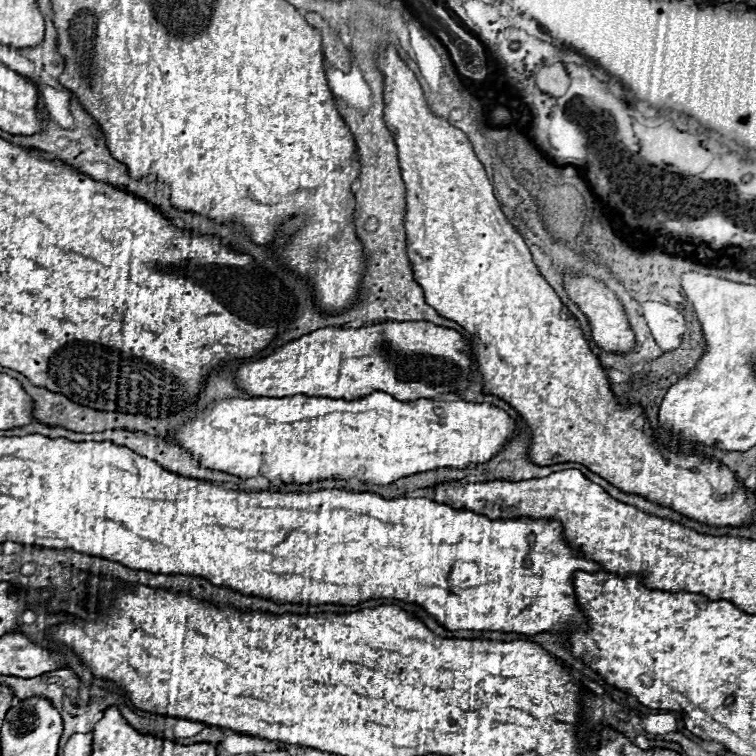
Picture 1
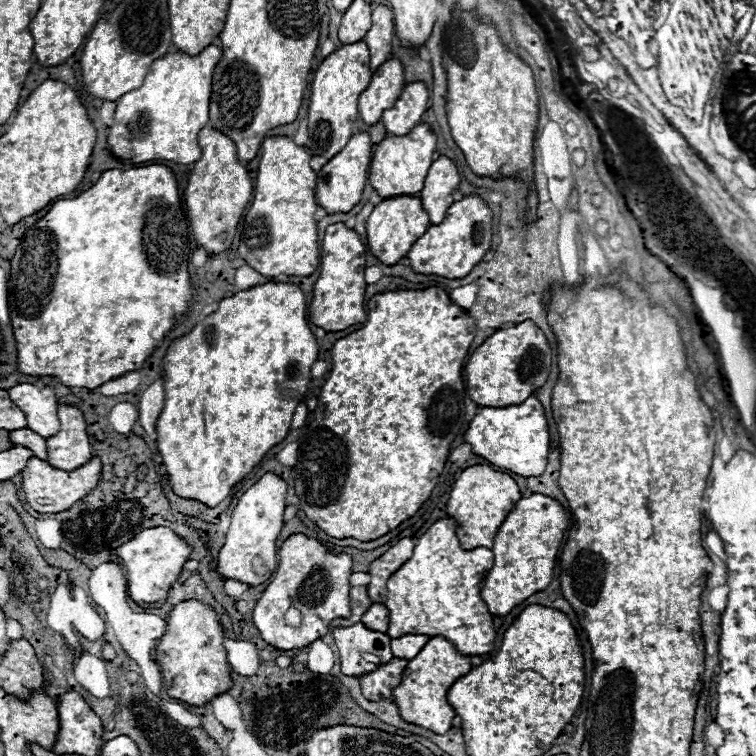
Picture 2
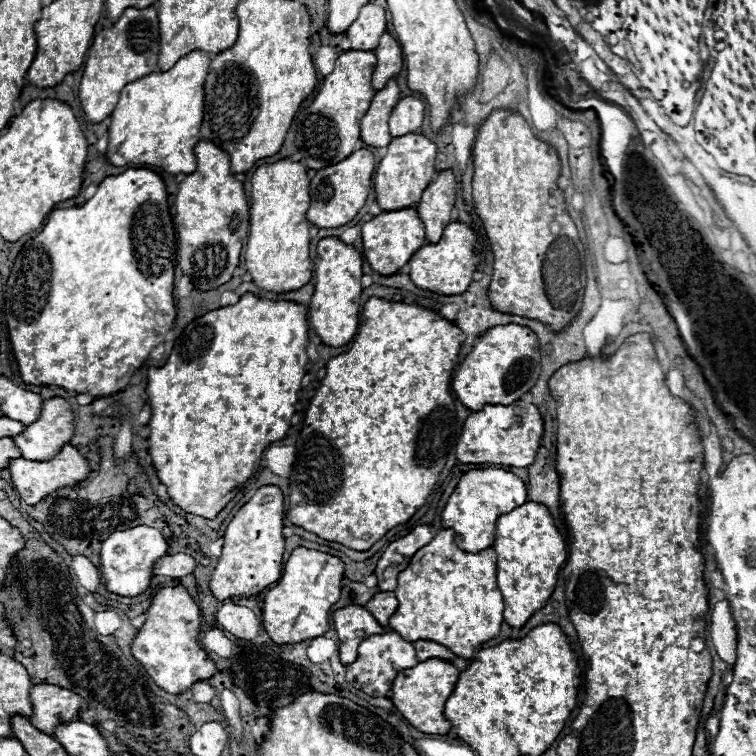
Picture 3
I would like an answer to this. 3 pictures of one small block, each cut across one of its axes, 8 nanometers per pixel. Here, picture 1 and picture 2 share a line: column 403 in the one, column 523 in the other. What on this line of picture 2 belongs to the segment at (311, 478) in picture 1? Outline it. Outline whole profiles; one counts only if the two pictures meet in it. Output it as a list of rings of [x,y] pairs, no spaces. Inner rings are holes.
[[[530,396],[522,404],[512,404],[506,408],[480,408],[468,426],[464,440],[472,446],[474,454],[522,478],[542,476],[546,470],[550,432],[544,408],[536,396]]]

